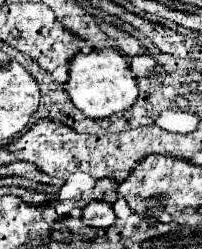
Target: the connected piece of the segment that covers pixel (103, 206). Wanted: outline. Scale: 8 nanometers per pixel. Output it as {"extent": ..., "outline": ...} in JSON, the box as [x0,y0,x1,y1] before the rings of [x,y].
{"extent":[82,201,116,227],"outline":[[[90,201],[82,209],[82,223],[90,227],[110,227],[114,223],[116,215],[112,211],[112,205],[106,201]]]}

